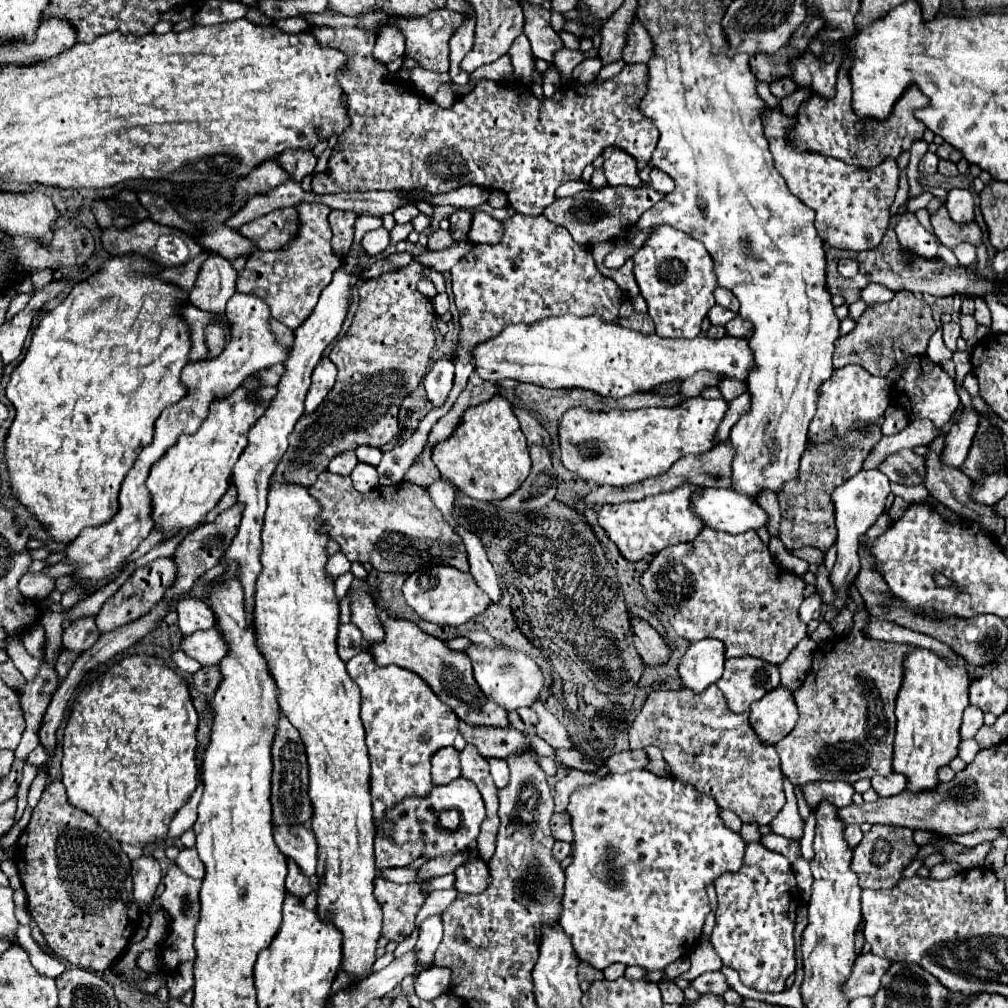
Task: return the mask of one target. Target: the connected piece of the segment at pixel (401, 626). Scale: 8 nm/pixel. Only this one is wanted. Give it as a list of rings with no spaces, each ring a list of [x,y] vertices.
[[[387,616],[383,620],[383,630],[385,630],[385,640],[381,640],[381,642],[373,644],[373,648],[369,648],[371,656],[375,658],[375,662],[379,666],[395,664],[395,666],[401,666],[405,670],[419,674],[435,690],[439,700],[443,700],[467,724],[509,726],[507,712],[503,708],[499,708],[497,704],[489,702],[483,696],[483,692],[479,690],[479,686],[473,678],[471,660],[465,652],[451,650],[445,640],[423,632],[415,622],[409,622],[409,620],[403,620],[403,618]]]

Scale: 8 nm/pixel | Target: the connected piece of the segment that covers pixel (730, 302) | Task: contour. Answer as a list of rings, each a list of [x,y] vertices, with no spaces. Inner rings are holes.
[[[721,286],[715,288],[715,302],[717,302],[719,306],[725,306],[725,308],[733,310],[733,312],[739,312],[739,300],[737,300],[737,296],[735,296],[731,290],[727,290],[727,288],[721,288]]]

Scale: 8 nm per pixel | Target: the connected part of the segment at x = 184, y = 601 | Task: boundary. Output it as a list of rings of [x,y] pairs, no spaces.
[[[185,596],[181,600],[177,600],[177,614],[179,614],[179,628],[181,634],[193,634],[195,630],[205,630],[205,628],[213,628],[215,626],[215,616],[213,610],[199,598],[195,596]]]

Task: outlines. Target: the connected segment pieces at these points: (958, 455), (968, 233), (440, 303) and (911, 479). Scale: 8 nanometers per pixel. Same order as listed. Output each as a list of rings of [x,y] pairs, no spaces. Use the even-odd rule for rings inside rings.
[[[969,408],[959,410],[951,430],[945,436],[945,448],[941,452],[943,464],[959,468],[965,462],[965,456],[969,454],[977,424],[979,424],[979,416],[975,410],[969,410]]]
[[[943,204],[935,214],[931,214],[931,224],[933,224],[935,234],[939,236],[939,240],[951,250],[961,242],[969,242],[973,246],[981,246],[983,244],[983,230],[979,228],[979,224],[975,220],[971,224],[953,222]]]
[[[439,293],[432,299],[433,308],[435,313],[438,315],[443,315],[447,312],[450,312],[450,300],[448,295],[444,293]]]
[[[899,450],[891,454],[879,470],[897,484],[917,486],[925,482],[925,456],[915,454],[913,450]]]

